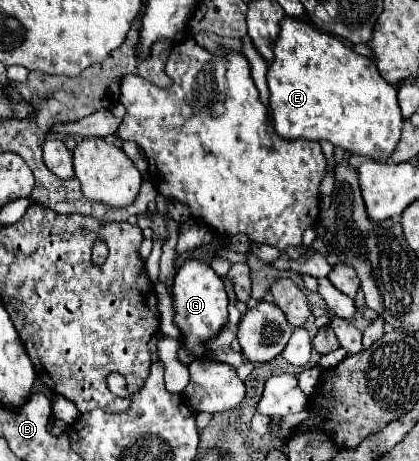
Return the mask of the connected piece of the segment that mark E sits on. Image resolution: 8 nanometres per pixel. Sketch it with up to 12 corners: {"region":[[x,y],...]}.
{"region":[[282,19],[274,129],[390,159],[396,87],[338,37]]}

